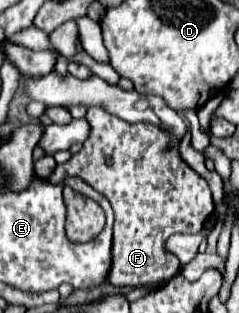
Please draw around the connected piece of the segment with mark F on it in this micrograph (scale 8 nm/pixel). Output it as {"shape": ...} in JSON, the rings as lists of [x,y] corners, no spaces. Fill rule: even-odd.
{"shape":[[[90,107],[85,115],[90,125],[90,136],[84,142],[84,148],[72,156],[66,164],[56,166],[56,170],[46,178],[50,184],[60,184],[68,176],[78,176],[86,184],[90,184],[96,192],[104,194],[114,208],[114,240],[112,240],[112,266],[106,282],[112,286],[154,286],[160,280],[172,278],[180,260],[166,250],[166,240],[172,234],[198,234],[206,220],[210,220],[214,212],[212,192],[206,180],[194,172],[180,156],[180,138],[168,134],[166,130],[140,122],[130,124],[114,114],[108,114],[103,107]],[[106,158],[112,158],[112,166],[106,164]]]}

